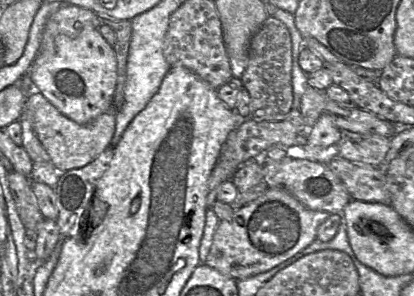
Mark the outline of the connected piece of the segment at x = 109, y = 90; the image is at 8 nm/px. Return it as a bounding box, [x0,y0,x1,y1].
[27,27,117,125]

